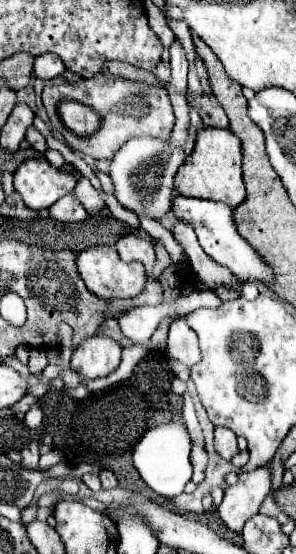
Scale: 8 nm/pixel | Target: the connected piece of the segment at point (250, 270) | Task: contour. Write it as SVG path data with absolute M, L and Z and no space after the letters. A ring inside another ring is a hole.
M177 196L173 200L173 214L179 220L185 220L193 226L201 248L221 266L227 266L239 280L255 278L261 282L271 282L271 270L261 260L261 256L239 236L235 222L233 222L233 210L227 204L211 202L211 200L199 200L199 198L185 198Z

